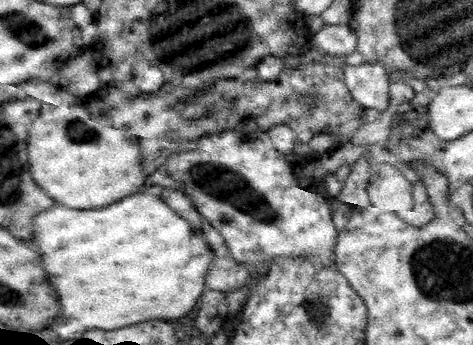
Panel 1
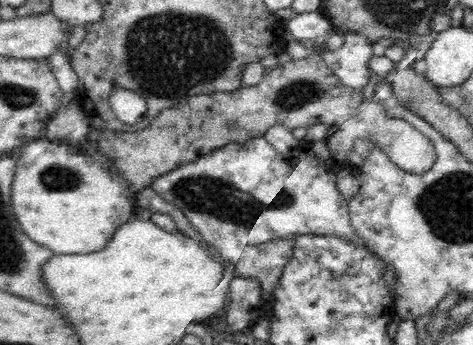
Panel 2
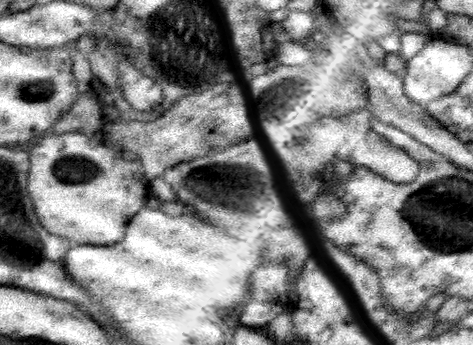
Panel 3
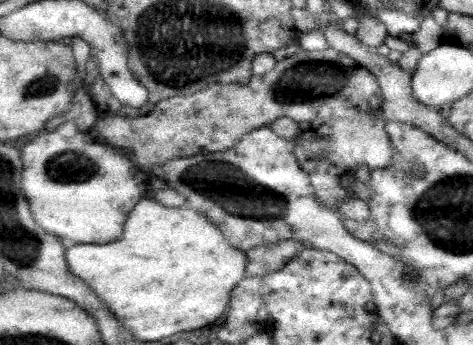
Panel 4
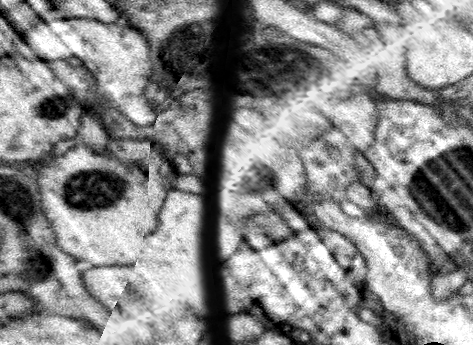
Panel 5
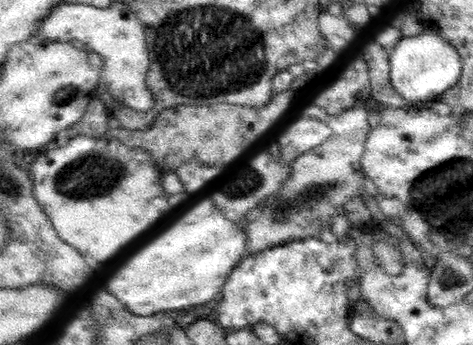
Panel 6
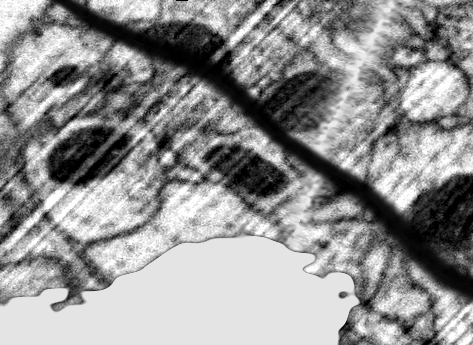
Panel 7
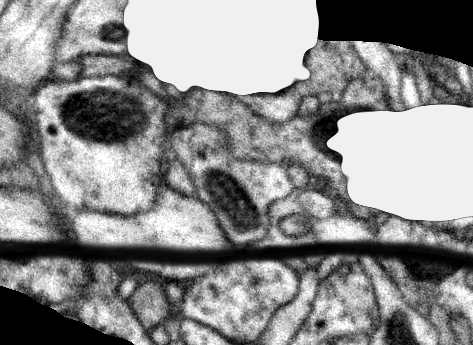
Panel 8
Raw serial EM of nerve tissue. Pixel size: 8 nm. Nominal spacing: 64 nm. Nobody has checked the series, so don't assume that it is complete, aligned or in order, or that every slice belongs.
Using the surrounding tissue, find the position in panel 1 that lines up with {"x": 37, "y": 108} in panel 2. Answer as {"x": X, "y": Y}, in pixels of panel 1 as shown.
{"x": 55, "y": 52}

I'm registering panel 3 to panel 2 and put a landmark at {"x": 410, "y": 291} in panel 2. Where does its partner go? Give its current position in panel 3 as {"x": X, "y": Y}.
{"x": 386, "y": 304}

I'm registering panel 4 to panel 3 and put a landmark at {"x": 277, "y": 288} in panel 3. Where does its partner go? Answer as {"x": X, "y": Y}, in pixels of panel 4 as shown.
{"x": 250, "y": 306}

